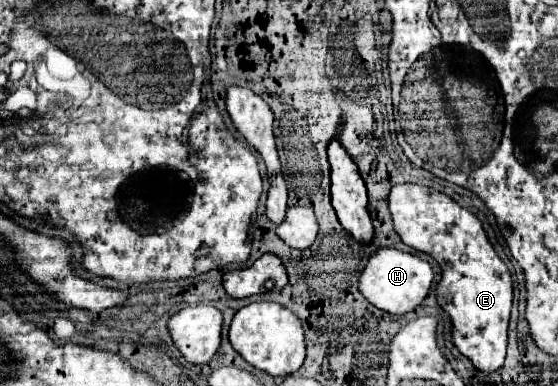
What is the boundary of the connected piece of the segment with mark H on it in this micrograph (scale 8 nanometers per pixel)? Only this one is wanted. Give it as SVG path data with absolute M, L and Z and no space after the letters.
M381 247L369 257L365 269L359 275L359 293L381 311L387 311L391 315L405 315L421 305L421 301L429 293L431 283L433 269L427 261L399 249Z

